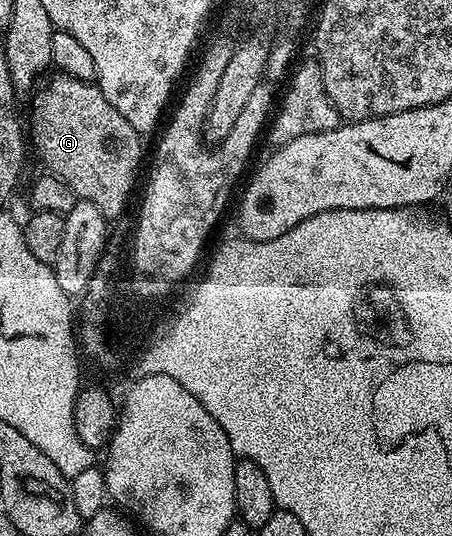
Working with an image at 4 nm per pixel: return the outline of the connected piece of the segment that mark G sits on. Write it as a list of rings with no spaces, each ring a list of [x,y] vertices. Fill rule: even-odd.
[[[62,72],[56,73],[43,88],[34,93],[29,118],[29,142],[34,155],[41,158],[50,173],[65,179],[78,199],[95,203],[109,220],[119,217],[135,186],[137,172],[143,156],[140,133],[129,124],[117,108],[109,102],[96,83],[81,81]]]

